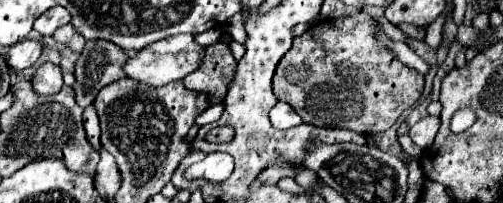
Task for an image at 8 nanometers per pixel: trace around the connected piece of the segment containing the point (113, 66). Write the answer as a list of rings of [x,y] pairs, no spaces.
[[[86,41],[78,61],[76,61],[76,83],[72,85],[76,93],[76,103],[88,107],[94,103],[98,91],[124,77],[122,65],[126,55],[110,41]]]

